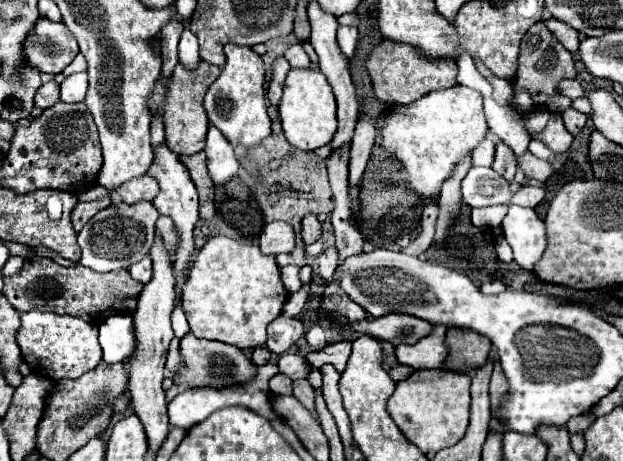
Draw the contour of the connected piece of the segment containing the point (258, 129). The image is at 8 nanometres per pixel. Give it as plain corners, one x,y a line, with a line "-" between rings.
227,43
225,55
227,63
221,69
219,79
209,87
205,95
205,111
209,115
209,121
221,133
225,133
229,143
255,147
271,135
271,121
265,105
265,65
251,47

